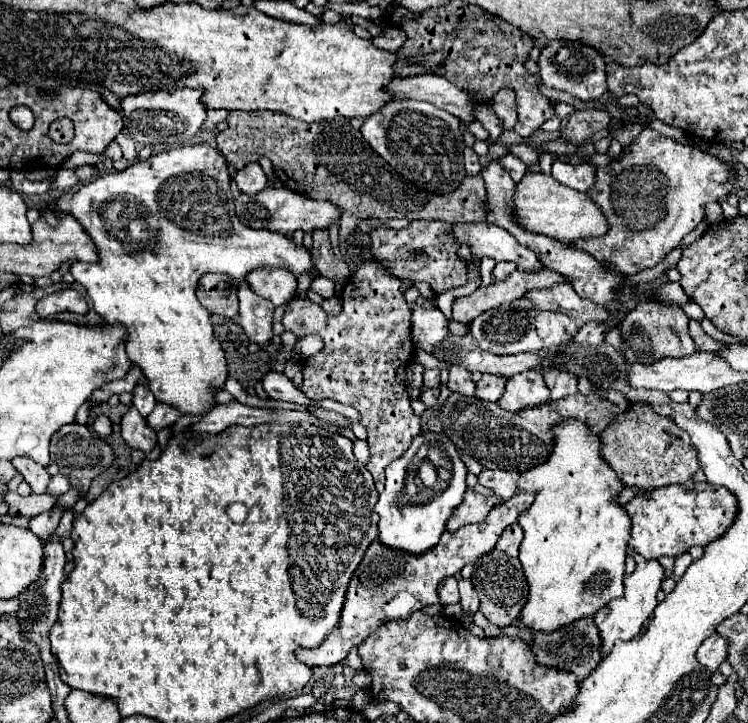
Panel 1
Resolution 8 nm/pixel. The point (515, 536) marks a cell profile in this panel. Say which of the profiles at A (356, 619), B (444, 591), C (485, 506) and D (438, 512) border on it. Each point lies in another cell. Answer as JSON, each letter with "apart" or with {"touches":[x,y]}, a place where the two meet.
{"A":{"touches":[501,533]},"B":"apart","C":"apart","D":"apart"}

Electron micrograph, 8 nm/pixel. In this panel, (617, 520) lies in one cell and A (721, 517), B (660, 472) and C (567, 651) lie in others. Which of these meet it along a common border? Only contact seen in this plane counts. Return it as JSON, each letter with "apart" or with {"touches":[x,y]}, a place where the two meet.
{"A":{"touches":[631,524]},"B":{"touches":[609,463]},"C":{"touches":[563,626]}}

